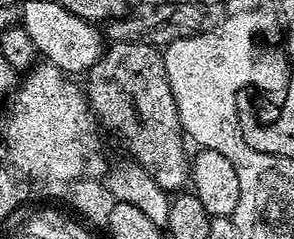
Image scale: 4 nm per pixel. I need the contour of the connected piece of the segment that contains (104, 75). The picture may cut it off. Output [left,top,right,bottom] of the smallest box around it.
[87,43,191,193]

